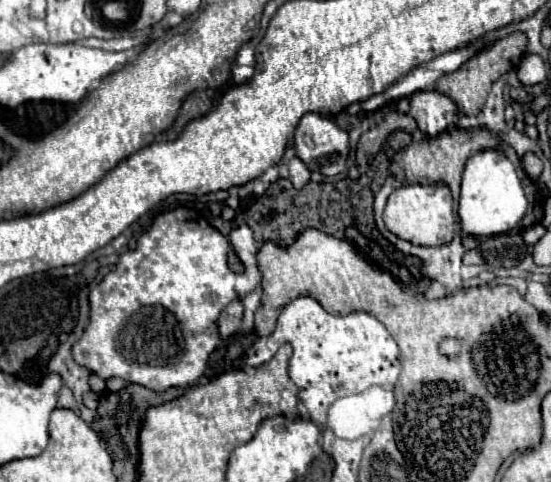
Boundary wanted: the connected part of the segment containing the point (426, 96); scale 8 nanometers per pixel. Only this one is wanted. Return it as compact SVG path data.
M419 90L411 96L409 114L415 118L421 132L425 132L427 136L435 136L437 132L443 132L455 122L457 106L441 92Z

